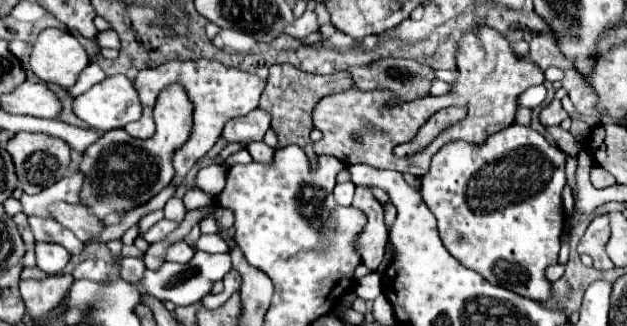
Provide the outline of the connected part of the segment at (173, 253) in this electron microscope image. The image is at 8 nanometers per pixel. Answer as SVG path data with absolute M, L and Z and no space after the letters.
M177 242L177 244L171 244L167 248L167 254L165 254L165 260L167 262L179 262L179 264L187 264L191 258L193 258L195 250L187 244L187 242Z

